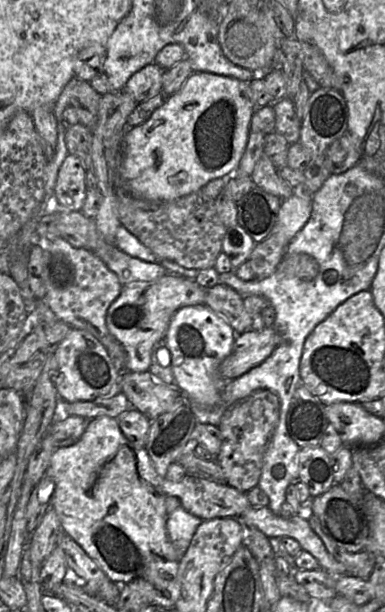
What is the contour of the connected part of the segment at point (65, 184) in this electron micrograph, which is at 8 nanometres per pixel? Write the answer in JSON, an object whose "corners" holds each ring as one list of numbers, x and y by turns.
{"corners":[[69,154,61,164,54,196,61,209,80,212,87,193,86,170,82,161]]}

